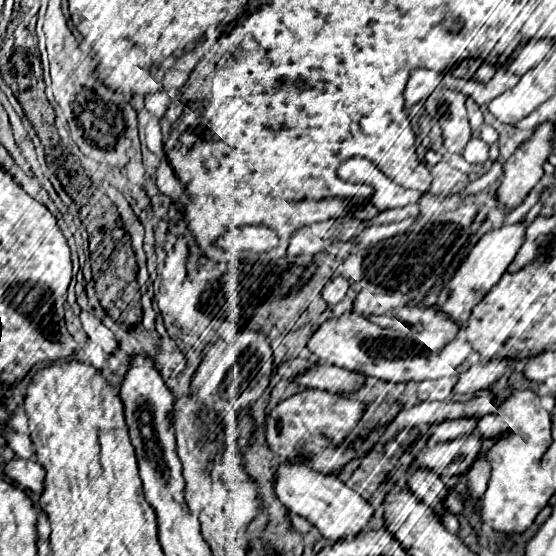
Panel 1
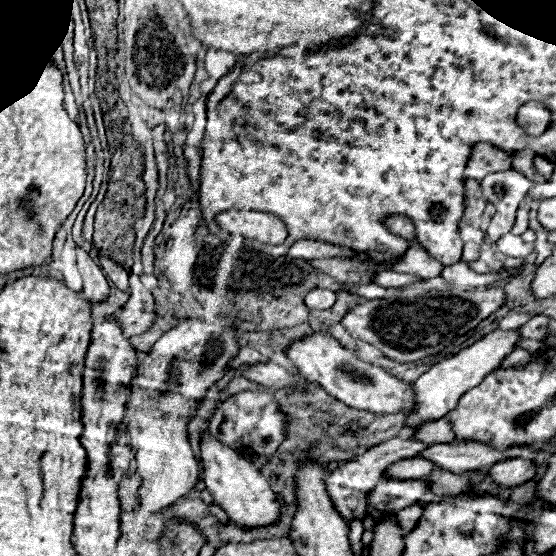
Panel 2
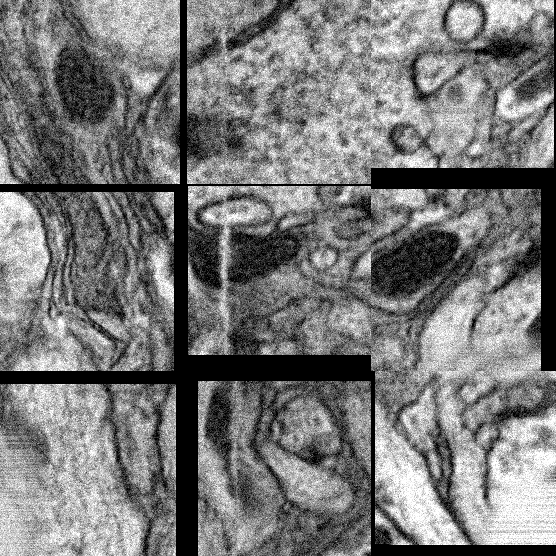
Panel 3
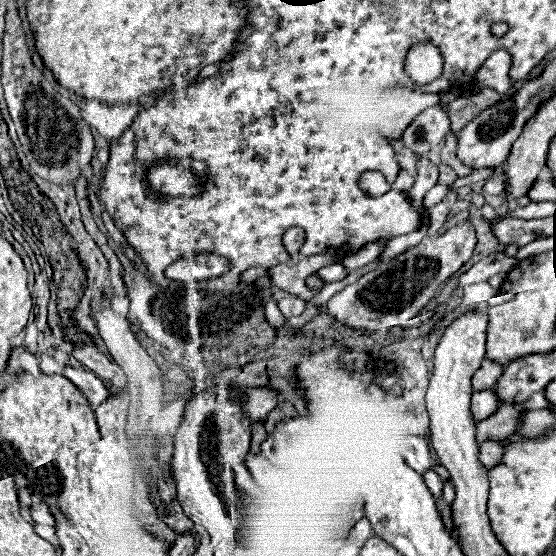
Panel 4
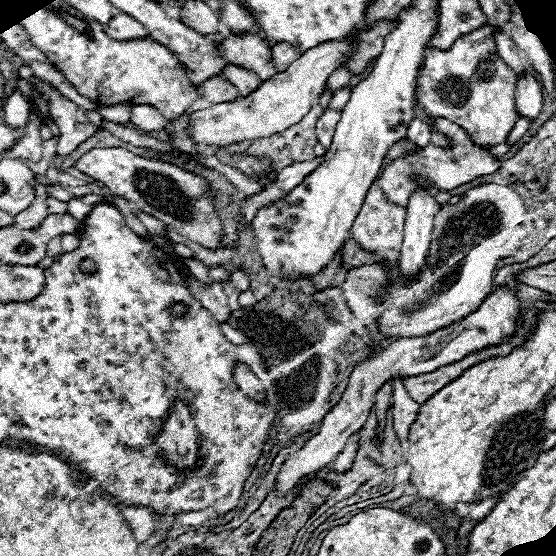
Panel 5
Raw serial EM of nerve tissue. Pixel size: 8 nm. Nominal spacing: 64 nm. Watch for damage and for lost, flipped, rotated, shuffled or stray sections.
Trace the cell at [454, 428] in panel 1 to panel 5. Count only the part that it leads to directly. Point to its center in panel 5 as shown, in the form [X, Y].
[245, 81]

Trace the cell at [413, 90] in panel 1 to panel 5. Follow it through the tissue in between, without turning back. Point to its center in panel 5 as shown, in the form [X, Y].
[3, 282]

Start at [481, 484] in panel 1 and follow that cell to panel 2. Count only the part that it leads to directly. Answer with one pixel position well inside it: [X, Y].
[409, 518]

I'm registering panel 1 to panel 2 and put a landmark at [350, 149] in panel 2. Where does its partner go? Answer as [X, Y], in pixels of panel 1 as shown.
[292, 114]

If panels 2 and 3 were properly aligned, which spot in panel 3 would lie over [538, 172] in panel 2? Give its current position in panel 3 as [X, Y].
[484, 69]

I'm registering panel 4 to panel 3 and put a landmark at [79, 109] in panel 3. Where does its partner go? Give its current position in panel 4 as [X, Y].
[46, 158]

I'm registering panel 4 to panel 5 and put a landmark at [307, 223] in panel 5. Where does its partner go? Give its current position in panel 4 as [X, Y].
[333, 386]

